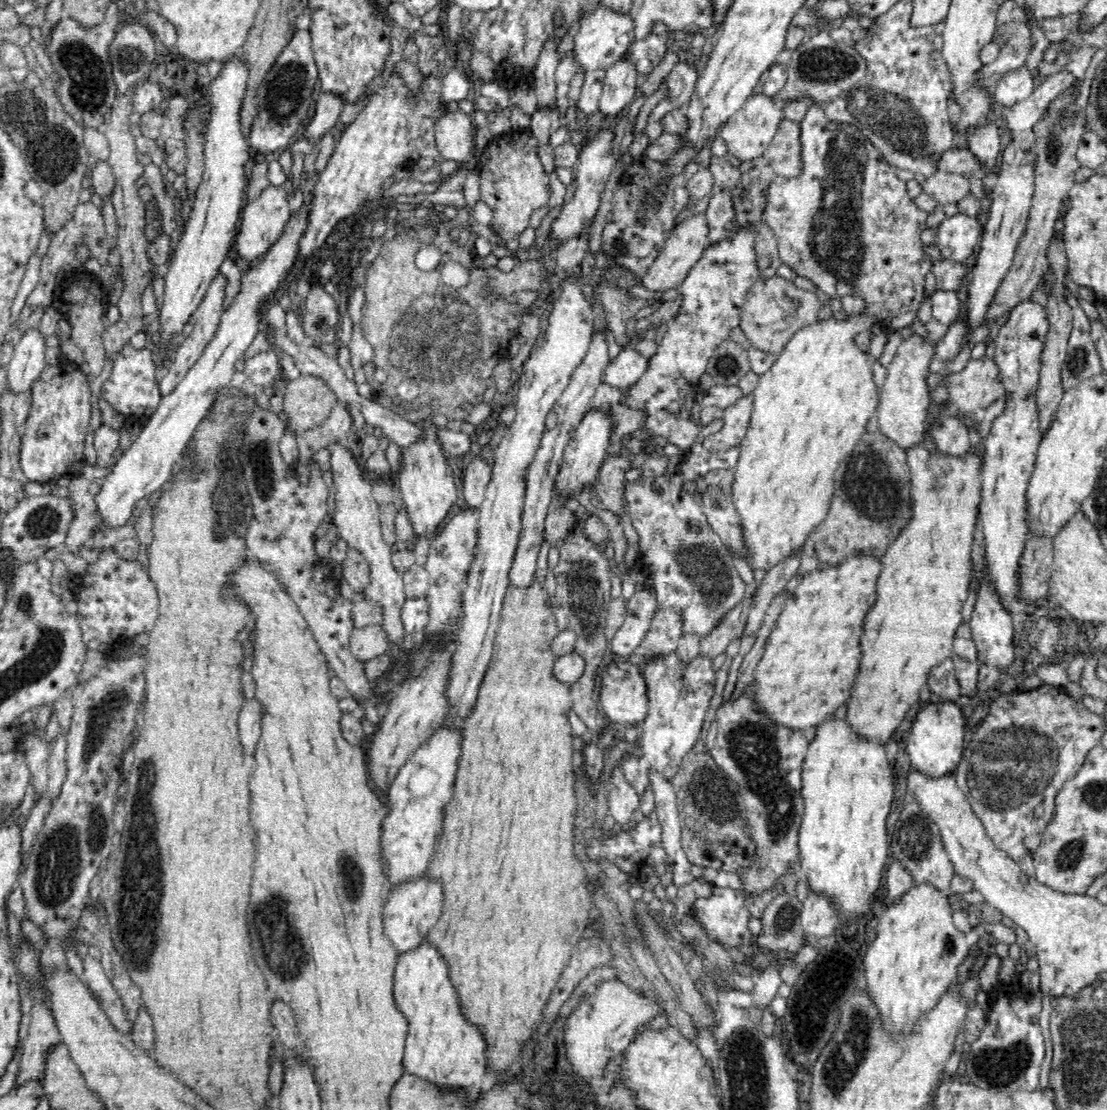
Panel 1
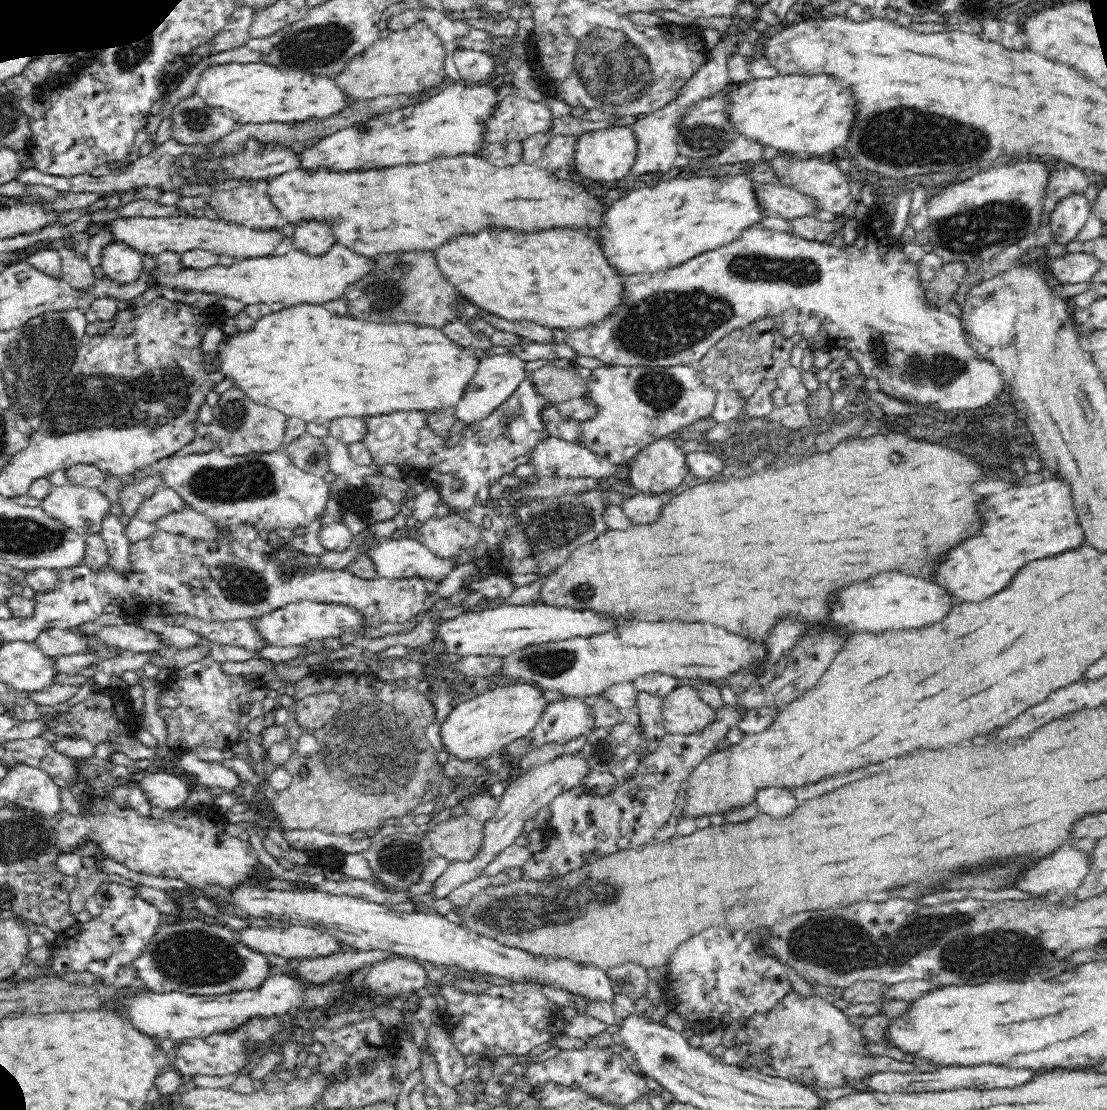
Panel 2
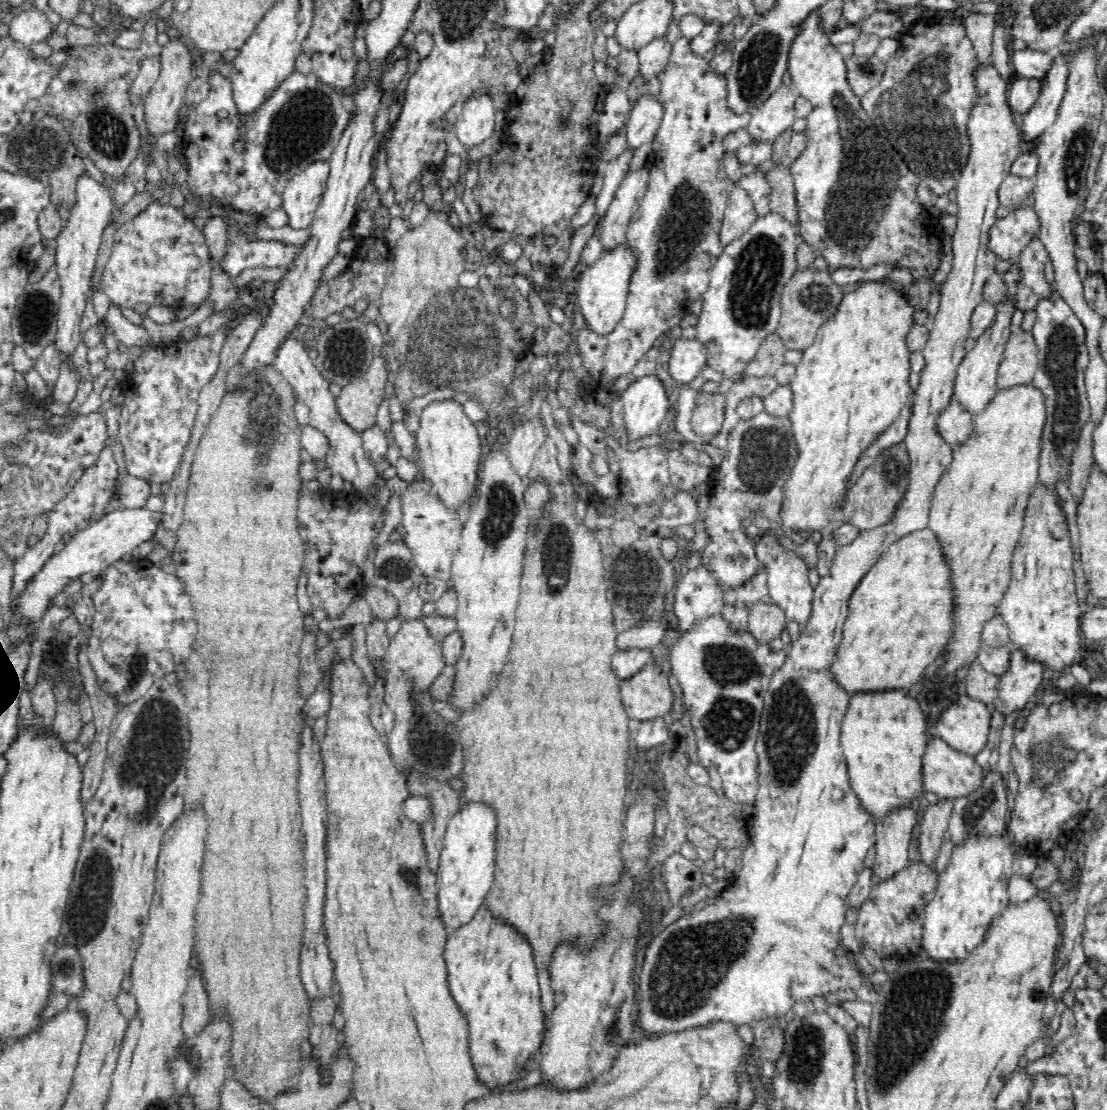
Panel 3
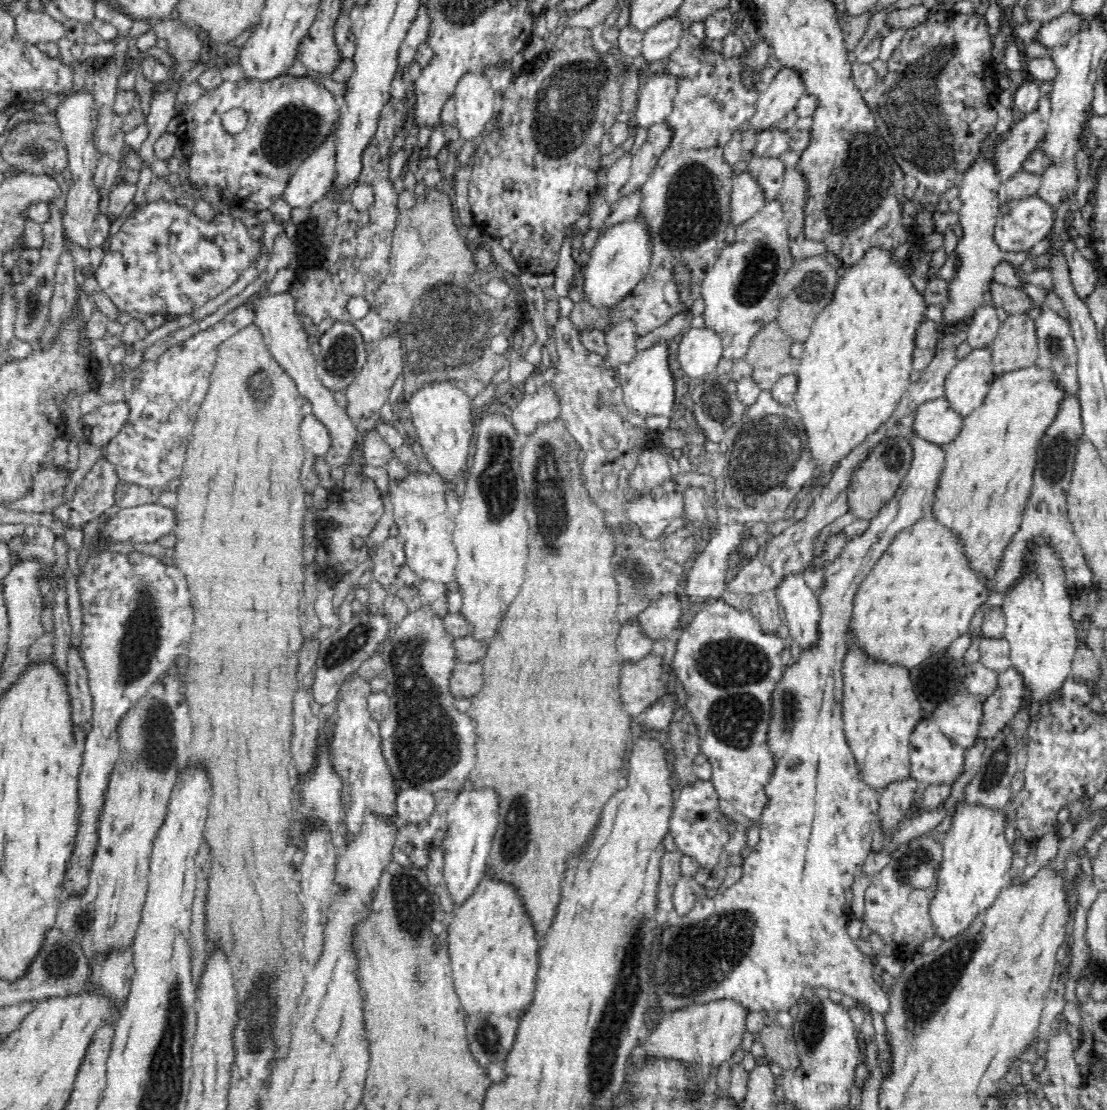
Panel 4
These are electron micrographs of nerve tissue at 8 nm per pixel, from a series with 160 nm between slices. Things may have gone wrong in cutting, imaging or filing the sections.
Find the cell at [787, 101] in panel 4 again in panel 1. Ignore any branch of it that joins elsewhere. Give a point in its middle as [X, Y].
[749, 132]

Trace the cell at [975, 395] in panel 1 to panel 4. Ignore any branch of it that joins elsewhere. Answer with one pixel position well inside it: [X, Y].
[1015, 348]

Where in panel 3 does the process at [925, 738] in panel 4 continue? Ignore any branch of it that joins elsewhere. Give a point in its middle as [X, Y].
[950, 774]

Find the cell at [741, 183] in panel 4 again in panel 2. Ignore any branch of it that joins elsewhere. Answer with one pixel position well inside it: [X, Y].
[187, 521]

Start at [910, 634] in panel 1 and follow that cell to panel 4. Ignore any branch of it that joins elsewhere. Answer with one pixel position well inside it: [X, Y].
[989, 472]

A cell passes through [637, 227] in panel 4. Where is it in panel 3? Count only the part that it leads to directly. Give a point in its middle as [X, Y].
[604, 288]

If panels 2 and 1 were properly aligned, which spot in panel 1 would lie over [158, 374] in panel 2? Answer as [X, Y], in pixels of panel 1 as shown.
[851, 236]

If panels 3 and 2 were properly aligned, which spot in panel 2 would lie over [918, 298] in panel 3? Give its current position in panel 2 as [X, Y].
[198, 322]

